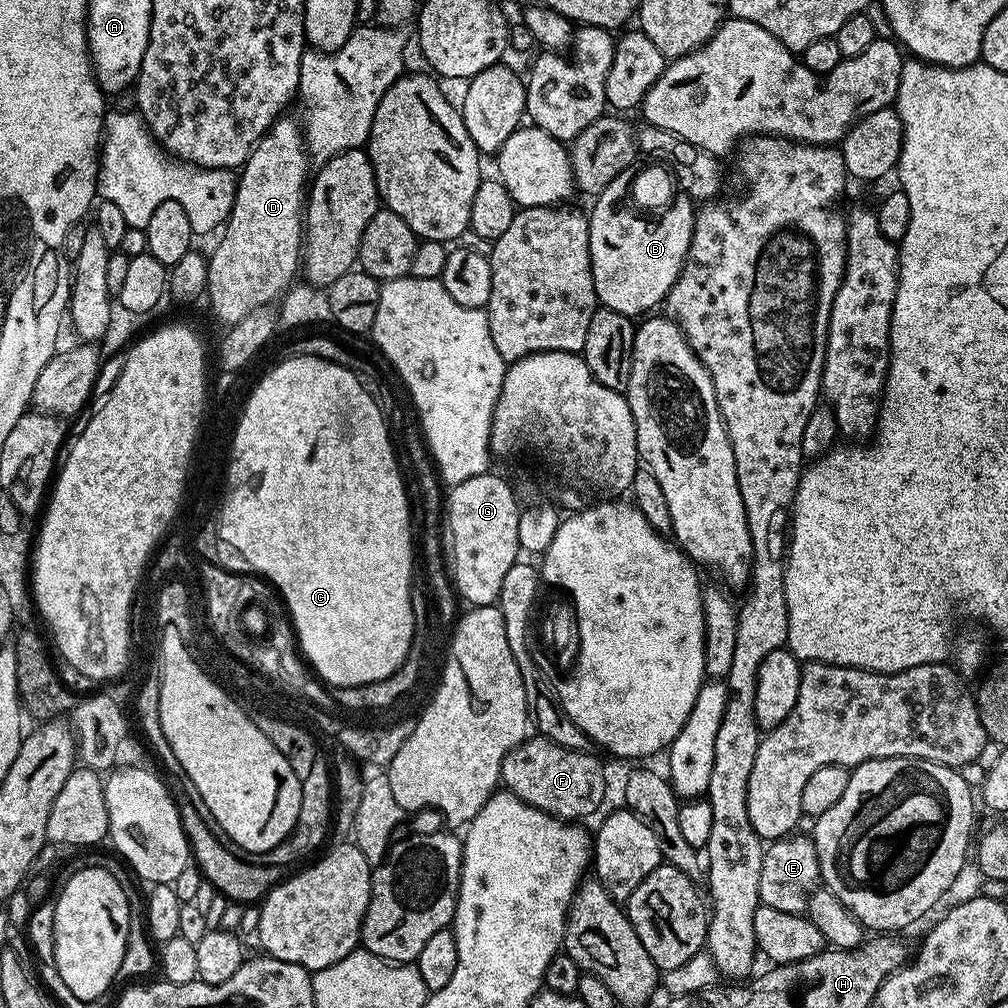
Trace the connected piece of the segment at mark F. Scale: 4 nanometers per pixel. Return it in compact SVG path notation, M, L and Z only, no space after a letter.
M536 734L522 741L506 758L502 758L502 770L500 779L507 791L514 793L522 802L534 806L551 816L557 816L559 820L580 822L583 816L592 816L600 808L604 800L604 791L608 788L608 780L604 777L604 768L596 756L591 756L591 751L578 748L567 748L558 742L548 740L545 736Z

